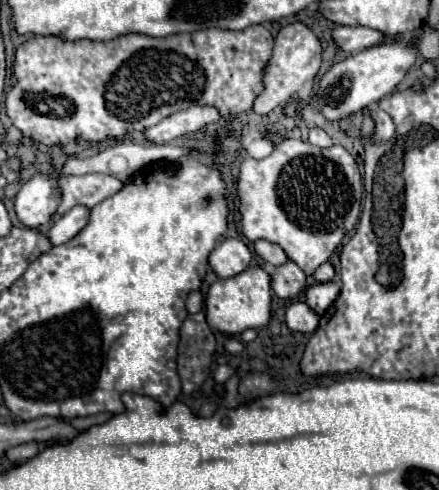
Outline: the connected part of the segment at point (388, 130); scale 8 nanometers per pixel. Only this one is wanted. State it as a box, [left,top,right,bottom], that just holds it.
[369,105,395,143]

